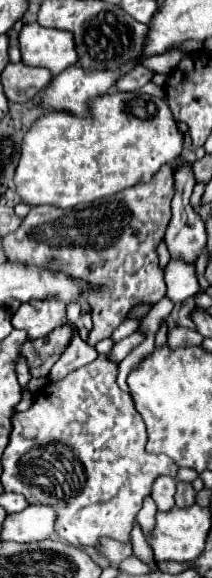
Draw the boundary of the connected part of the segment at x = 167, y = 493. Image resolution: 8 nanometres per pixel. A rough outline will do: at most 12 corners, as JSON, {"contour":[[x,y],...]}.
{"contour":[[159,476],[151,498],[157,512],[175,508],[175,478]]}

